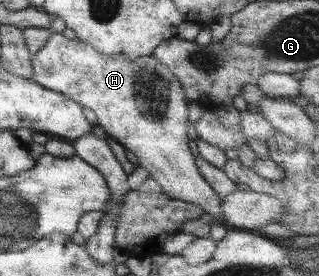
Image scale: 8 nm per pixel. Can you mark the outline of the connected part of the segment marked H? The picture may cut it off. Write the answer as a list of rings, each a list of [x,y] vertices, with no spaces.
[[[50,33],[45,46],[32,56],[32,69],[33,82],[91,109],[96,115],[95,126],[103,128],[112,139],[119,141],[129,152],[133,152],[138,166],[145,168],[149,176],[169,197],[199,206],[205,214],[228,227],[221,208],[222,199],[203,178],[187,144],[189,142],[186,133],[189,125],[187,105],[190,101],[176,76],[153,55],[142,56],[137,60],[128,60],[120,55],[107,56],[77,38],[69,40],[62,33]]]

